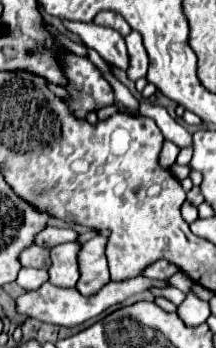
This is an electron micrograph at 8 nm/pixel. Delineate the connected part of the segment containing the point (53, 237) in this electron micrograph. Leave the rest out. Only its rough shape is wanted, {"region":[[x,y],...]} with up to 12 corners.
{"region":[[46,227],[34,237],[34,245],[52,249],[76,241],[72,229]]}

